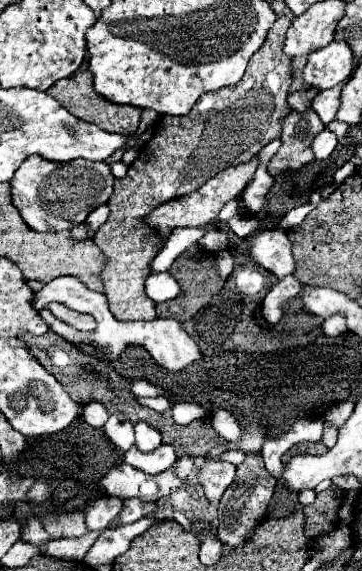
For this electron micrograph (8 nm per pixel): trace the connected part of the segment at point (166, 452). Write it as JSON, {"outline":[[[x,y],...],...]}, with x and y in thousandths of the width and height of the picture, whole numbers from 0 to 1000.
{"outline":[[[453,776],[412,793],[384,790],[373,779],[345,793],[345,811],[356,811],[356,814],[414,832],[434,832],[461,823],[486,809],[486,804],[489,795],[481,783]]]}

